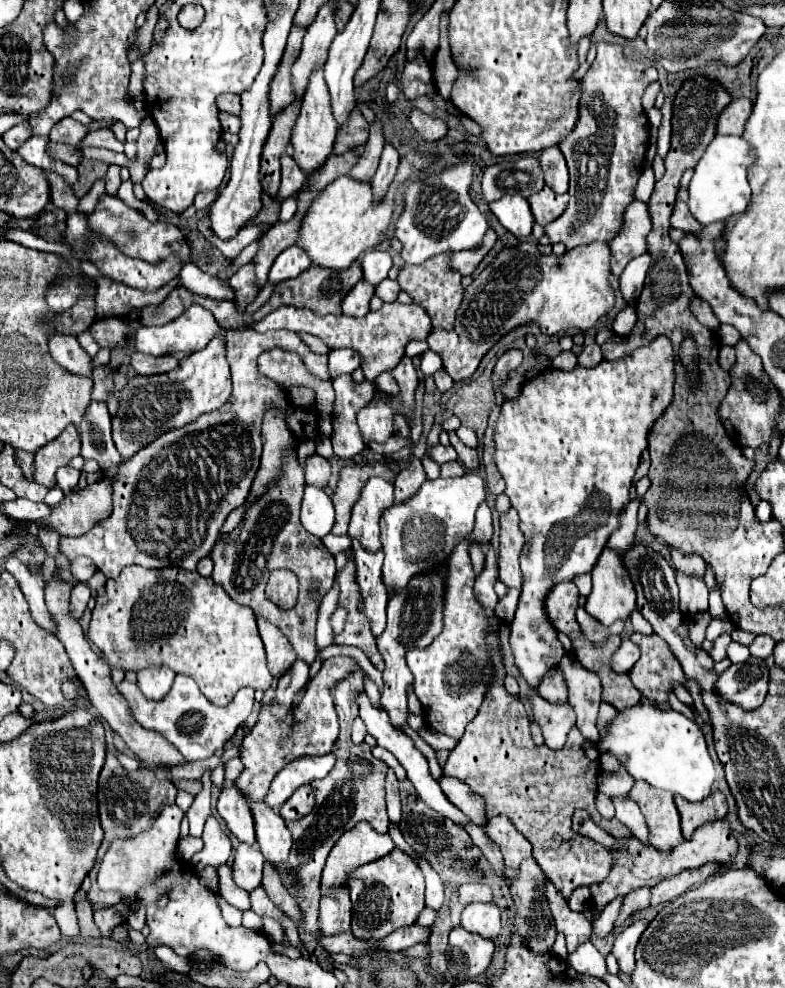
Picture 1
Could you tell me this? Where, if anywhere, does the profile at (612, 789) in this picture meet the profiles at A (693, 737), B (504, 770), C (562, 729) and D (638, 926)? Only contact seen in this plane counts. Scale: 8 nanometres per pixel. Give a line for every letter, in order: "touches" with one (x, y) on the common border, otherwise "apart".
A: touches (628, 772)
B: touches (597, 782)
C: apart
D: apart

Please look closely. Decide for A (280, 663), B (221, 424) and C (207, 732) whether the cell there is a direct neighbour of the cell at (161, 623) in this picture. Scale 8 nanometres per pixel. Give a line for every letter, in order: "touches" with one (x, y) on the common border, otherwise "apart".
A: touches (263, 646)
B: touches (152, 568)
C: touches (207, 697)

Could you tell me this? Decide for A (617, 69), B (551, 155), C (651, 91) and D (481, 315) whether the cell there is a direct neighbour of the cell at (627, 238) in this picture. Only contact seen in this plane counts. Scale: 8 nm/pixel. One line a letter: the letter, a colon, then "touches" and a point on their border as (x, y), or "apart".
A: touches (623, 221)
B: apart
C: apart
D: touches (611, 257)

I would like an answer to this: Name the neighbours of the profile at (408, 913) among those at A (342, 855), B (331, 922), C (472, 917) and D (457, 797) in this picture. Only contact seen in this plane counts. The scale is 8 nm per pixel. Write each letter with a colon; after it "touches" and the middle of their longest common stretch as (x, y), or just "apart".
A: touches (367, 863)
B: touches (351, 908)
C: apart
D: apart

